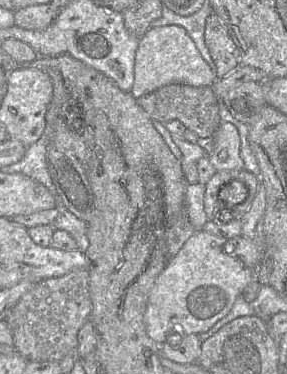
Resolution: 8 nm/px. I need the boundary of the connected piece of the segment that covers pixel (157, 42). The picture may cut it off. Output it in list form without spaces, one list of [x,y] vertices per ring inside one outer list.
[[[182,26],[150,27],[139,39],[135,54],[134,83],[130,93],[137,99],[168,84],[208,87],[212,86],[216,79],[216,73],[203,59],[194,41]]]

